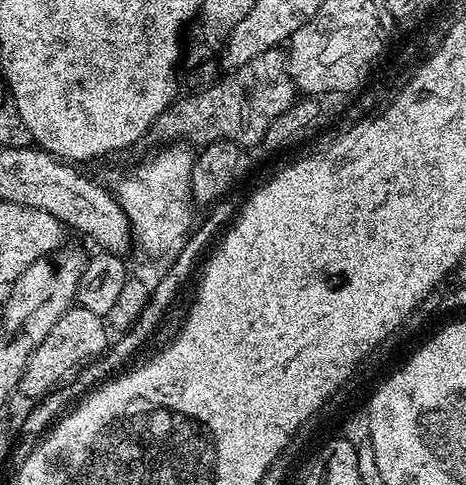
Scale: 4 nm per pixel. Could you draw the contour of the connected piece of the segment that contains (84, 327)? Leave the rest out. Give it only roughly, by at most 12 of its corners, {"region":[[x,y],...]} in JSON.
{"region":[[72,305],[29,356],[18,393],[40,400],[107,350],[108,327]]}

